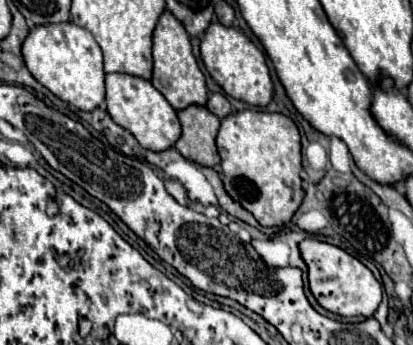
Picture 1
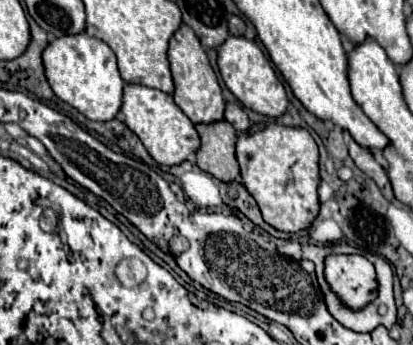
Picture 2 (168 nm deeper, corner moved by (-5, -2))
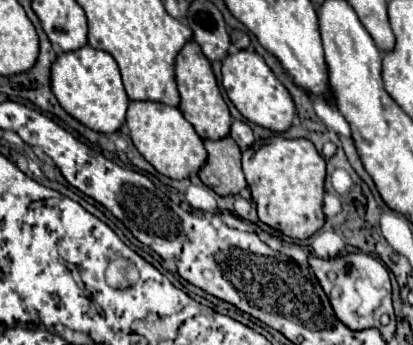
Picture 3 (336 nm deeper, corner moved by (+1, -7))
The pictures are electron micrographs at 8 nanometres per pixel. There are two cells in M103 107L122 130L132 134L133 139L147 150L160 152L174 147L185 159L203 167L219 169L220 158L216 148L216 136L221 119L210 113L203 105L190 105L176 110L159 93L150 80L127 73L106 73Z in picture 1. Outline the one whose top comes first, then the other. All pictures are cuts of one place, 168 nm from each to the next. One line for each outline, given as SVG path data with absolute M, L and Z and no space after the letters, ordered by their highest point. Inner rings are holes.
M106 73L105 99L103 107L122 130L132 134L133 139L147 150L160 152L175 146L181 136L181 125L176 109L159 93L150 80L127 73Z
M203 105L176 110L176 115L181 125L181 136L175 142L175 149L193 163L219 169L220 158L215 140L221 119Z

